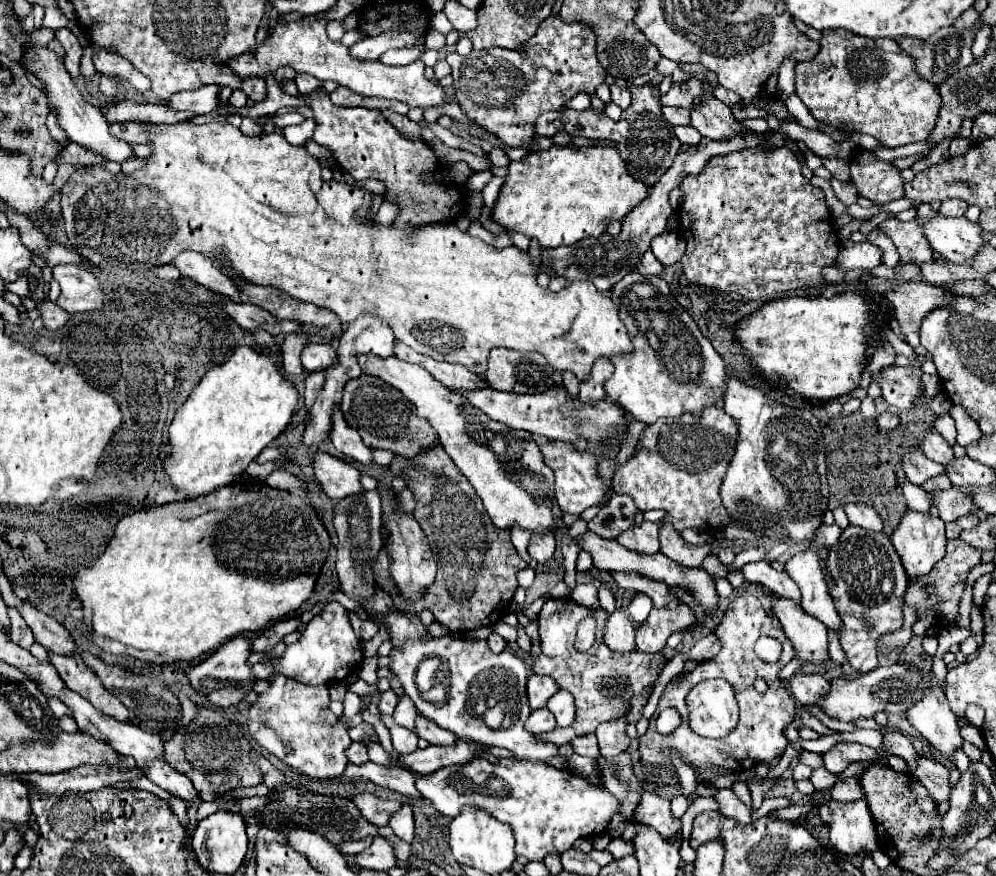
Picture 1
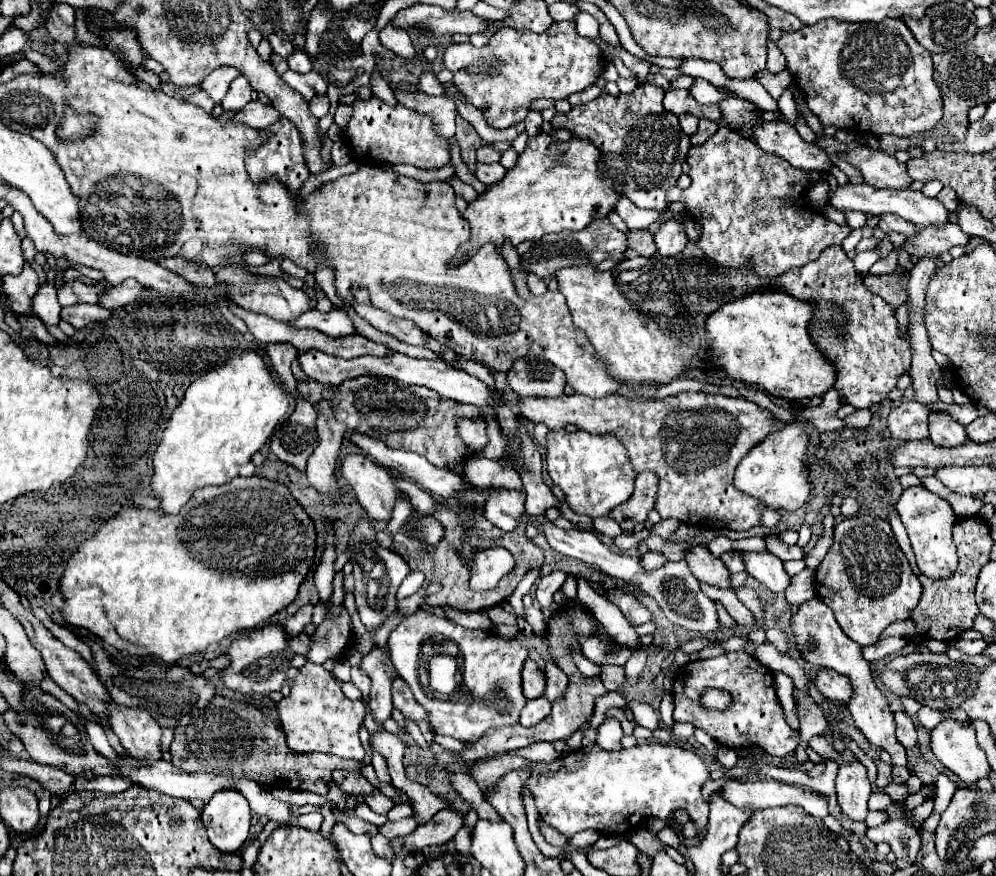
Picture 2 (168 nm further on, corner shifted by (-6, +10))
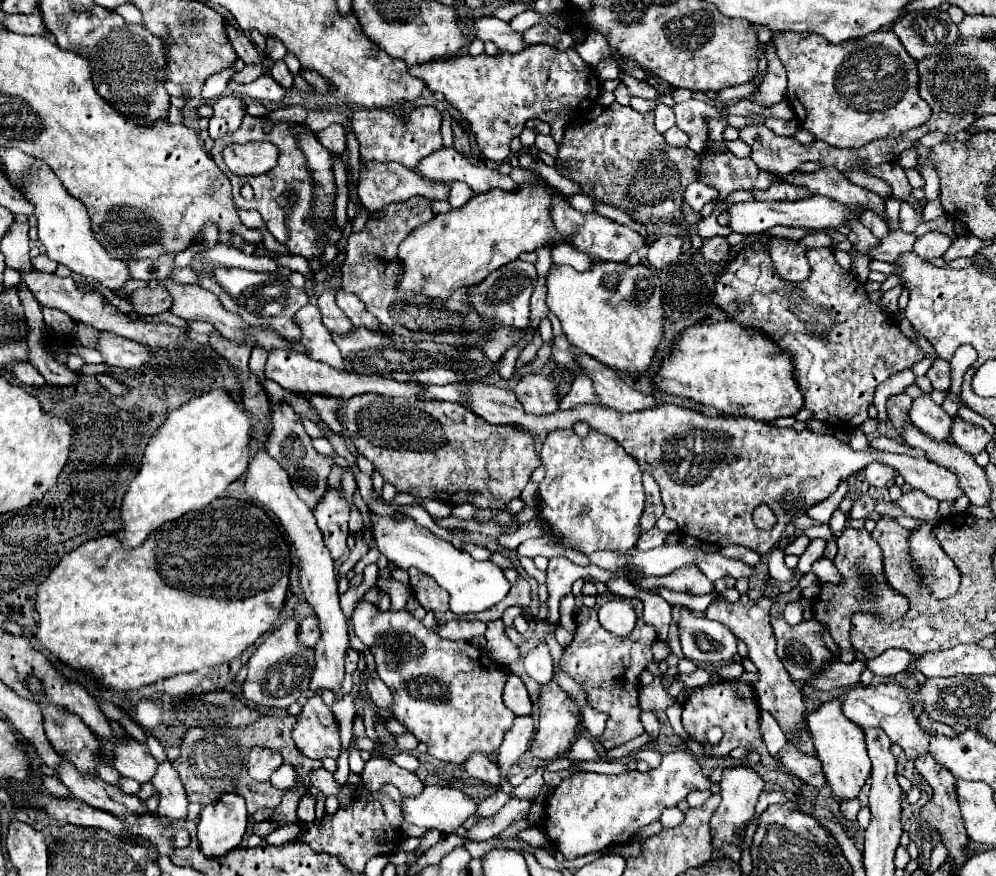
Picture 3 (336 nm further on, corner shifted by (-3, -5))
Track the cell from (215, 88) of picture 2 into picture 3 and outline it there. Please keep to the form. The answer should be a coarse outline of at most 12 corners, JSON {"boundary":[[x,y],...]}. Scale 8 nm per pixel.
{"boundary":[[245,64],[233,80],[249,84],[265,74],[263,64]]}

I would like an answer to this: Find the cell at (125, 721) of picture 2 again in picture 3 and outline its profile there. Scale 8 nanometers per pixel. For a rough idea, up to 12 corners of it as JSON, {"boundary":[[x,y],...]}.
{"boundary":[[171,762],[153,778],[159,820],[187,820],[187,794]]}

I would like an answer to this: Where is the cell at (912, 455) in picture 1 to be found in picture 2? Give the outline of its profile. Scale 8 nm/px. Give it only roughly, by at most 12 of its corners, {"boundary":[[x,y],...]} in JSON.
{"boundary":[[894,407],[888,429],[900,441],[928,441],[928,411]]}

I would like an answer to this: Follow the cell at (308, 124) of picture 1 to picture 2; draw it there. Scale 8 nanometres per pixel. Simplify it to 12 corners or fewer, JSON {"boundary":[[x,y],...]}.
{"boundary":[[284,117],[246,157],[256,183],[278,177],[296,193],[310,175],[300,131]]}

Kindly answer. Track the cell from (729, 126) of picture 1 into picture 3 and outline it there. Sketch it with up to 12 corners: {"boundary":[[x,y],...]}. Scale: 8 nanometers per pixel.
{"boundary":[[837,168],[787,174],[787,182],[887,220],[875,192],[851,184]]}

